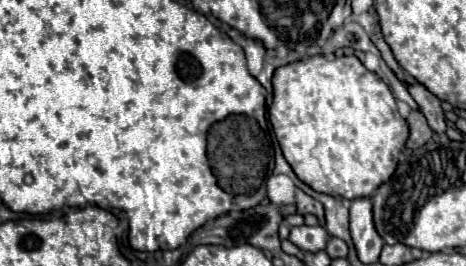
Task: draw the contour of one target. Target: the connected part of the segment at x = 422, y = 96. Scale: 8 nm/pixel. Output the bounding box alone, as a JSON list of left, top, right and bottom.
[408,84,446,134]

